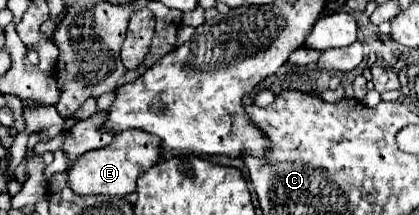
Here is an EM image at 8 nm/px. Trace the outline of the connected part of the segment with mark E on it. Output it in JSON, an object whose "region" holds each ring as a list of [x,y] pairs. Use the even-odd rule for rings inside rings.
{"region":[[[123,130],[117,134],[111,144],[99,150],[85,152],[69,168],[69,188],[77,194],[109,194],[109,196],[127,196],[135,192],[137,178],[149,166],[157,164],[163,156],[163,146],[157,136],[145,130]]]}

